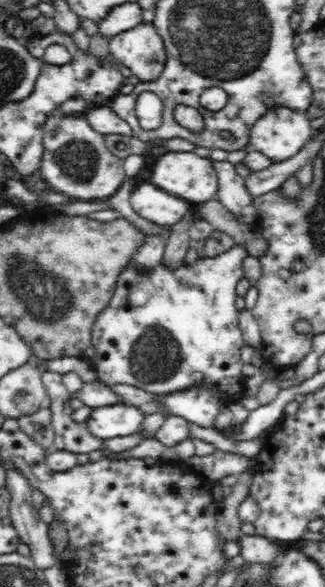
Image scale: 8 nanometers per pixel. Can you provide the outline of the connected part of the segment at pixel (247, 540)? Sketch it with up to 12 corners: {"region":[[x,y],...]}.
{"region":[[258,534],[237,542],[246,563],[276,567],[287,549]]}

